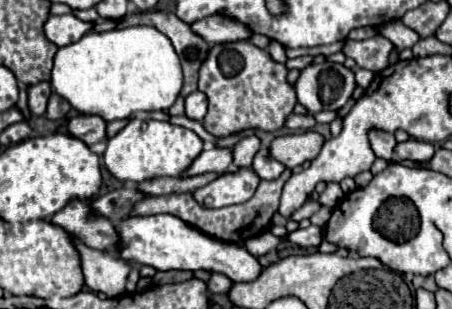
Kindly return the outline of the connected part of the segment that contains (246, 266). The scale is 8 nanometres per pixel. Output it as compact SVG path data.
M151 215L151 217L129 217L117 227L121 237L121 253L119 257L131 263L151 265L159 271L167 269L207 269L213 273L227 275L233 283L237 281L255 281L263 267L245 247L237 247L233 243L219 241L201 233L199 229L183 223L179 217L173 215Z

